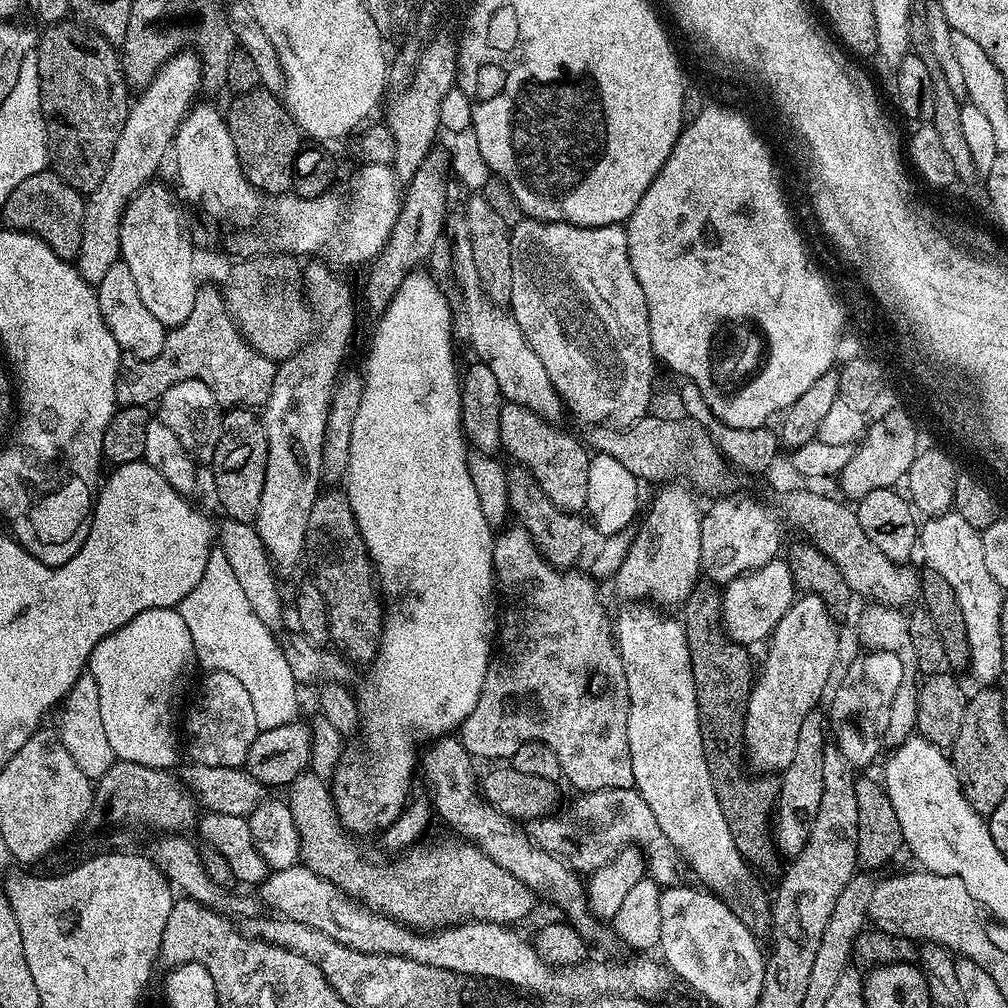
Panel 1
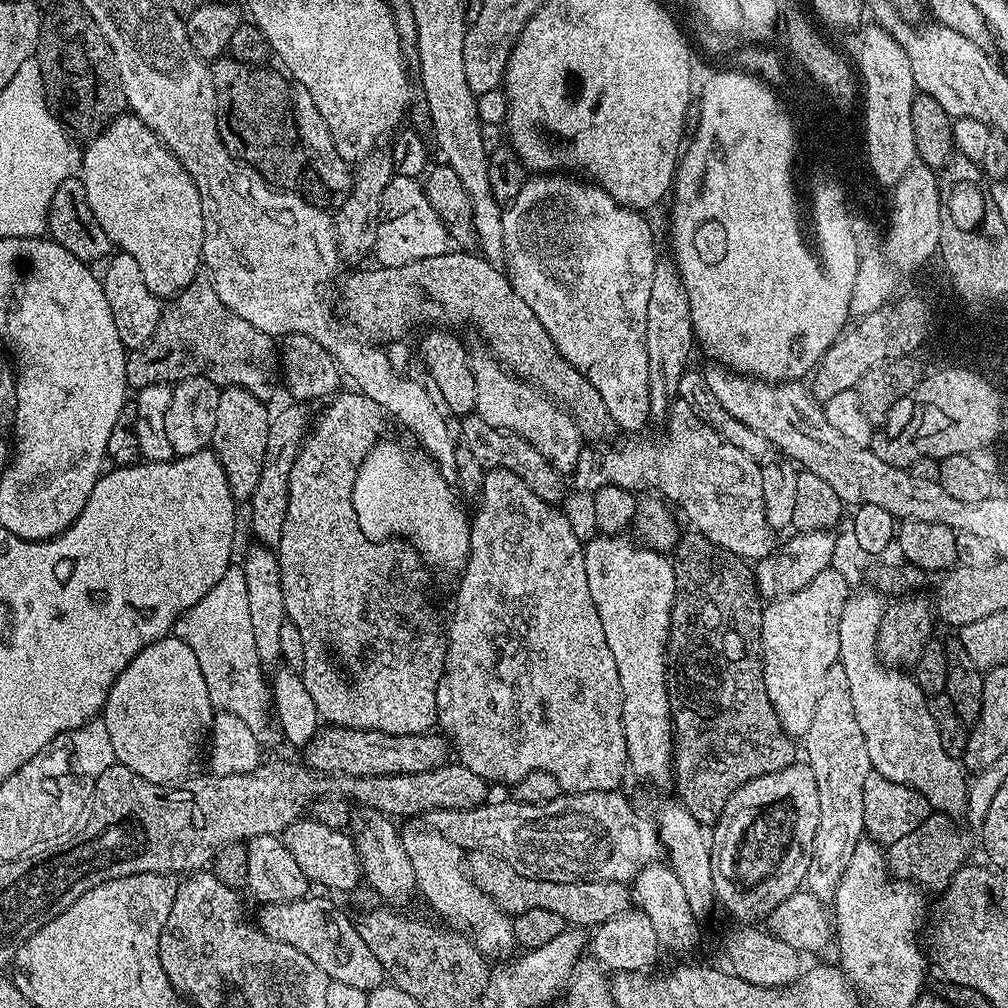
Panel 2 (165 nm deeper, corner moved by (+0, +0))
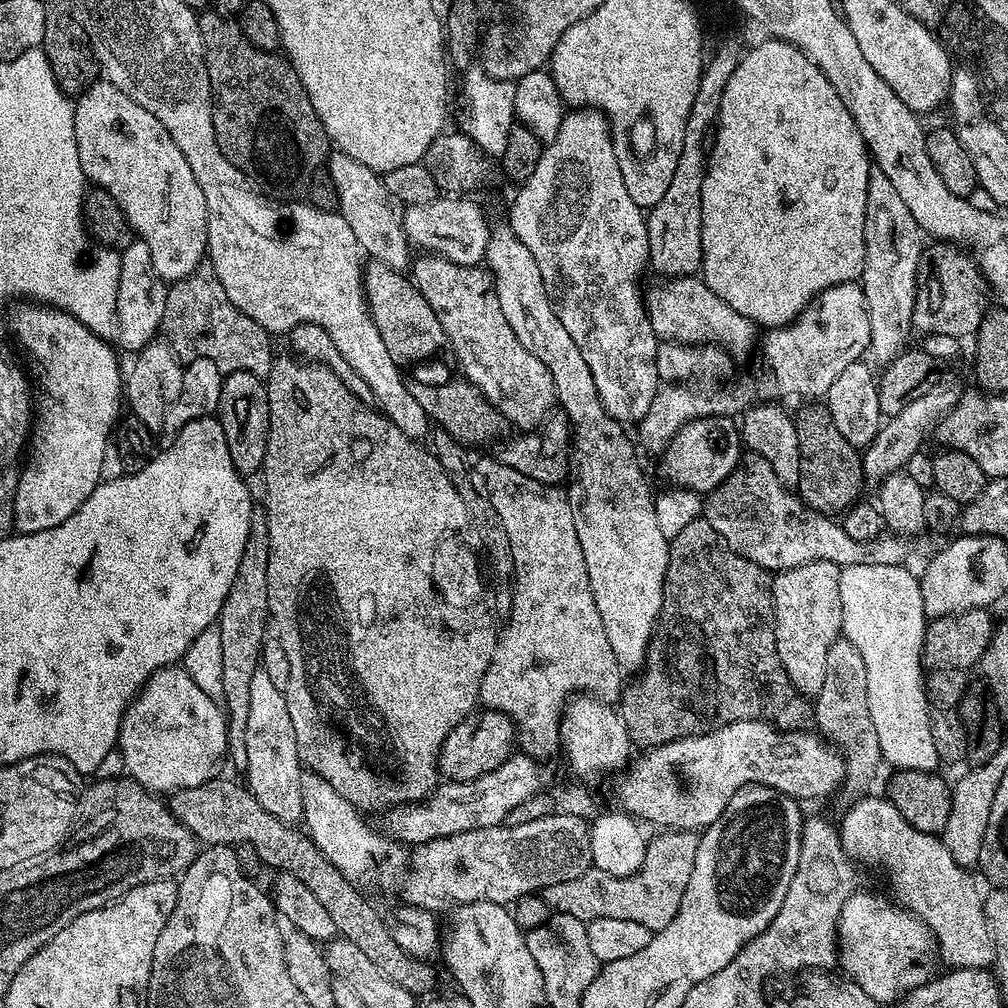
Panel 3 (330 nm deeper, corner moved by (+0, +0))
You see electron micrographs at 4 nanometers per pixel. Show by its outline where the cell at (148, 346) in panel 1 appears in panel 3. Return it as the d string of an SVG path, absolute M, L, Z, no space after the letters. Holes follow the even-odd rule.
M139 238L132 239L130 246L120 252L116 330L121 349L124 347L129 354L135 354L157 339L164 322L168 289L169 285L154 270L150 246L146 246L146 242Z

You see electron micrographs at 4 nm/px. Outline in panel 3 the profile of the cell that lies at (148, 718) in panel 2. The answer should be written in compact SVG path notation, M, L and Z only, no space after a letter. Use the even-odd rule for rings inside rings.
M183 666L157 670L132 698L120 723L118 750L124 759L126 772L144 789L154 794L171 794L184 788L202 786L221 775L220 767L228 755L228 721L221 705L198 688L198 682Z

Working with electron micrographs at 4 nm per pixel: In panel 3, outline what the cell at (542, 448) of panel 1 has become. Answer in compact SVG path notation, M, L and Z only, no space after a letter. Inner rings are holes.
M420 254L411 261L410 279L438 314L447 343L460 363L463 379L469 380L505 416L509 425L520 430L536 430L543 425L556 404L550 370L514 338L502 305L498 303L496 283L484 266L462 266L441 256Z

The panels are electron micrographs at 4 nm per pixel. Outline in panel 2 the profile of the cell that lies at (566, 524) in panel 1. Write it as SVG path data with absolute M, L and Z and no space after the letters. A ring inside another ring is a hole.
M475 414L463 417L459 424L458 436L463 447L471 451L485 470L509 468L511 472L522 478L522 482L526 482L526 486L530 486L530 490L534 490L534 494L538 494L538 498L553 502L560 502L560 499L563 498L565 477L557 468L550 466L550 462L546 462L546 458L542 458L542 454L538 454L538 450L534 450L534 446L530 446L526 438L522 438L517 432L507 432L501 428L489 426Z

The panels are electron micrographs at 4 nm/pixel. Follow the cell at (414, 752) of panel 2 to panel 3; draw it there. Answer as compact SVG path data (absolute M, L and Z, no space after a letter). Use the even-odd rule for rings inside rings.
M477 710L458 722L450 734L446 734L446 742L440 747L439 775L445 781L450 781L473 780L482 774L490 774L490 770L498 770L498 766L502 766L502 762L513 755L517 744L516 725L510 717L501 712Z

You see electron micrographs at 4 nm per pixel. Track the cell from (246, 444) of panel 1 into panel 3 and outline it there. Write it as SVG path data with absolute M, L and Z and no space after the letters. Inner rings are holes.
M229 372L224 377L218 419L230 446L230 462L245 478L259 473L266 458L268 441L268 389L265 381L249 372Z

